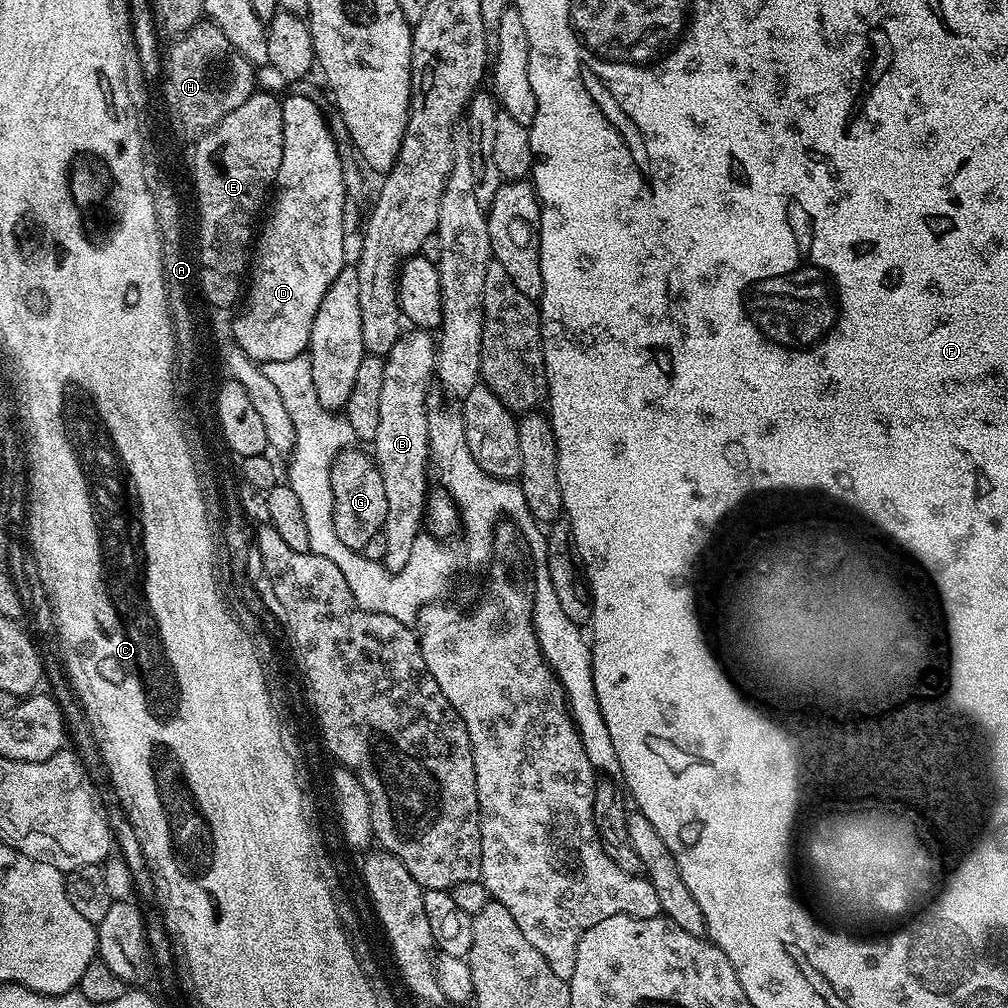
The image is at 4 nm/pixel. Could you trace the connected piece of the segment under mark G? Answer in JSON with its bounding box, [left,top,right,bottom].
[330,446,386,550]

